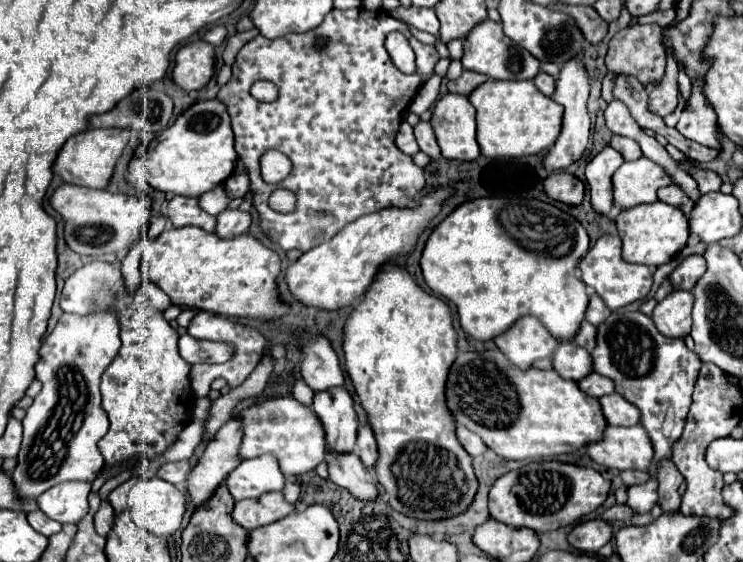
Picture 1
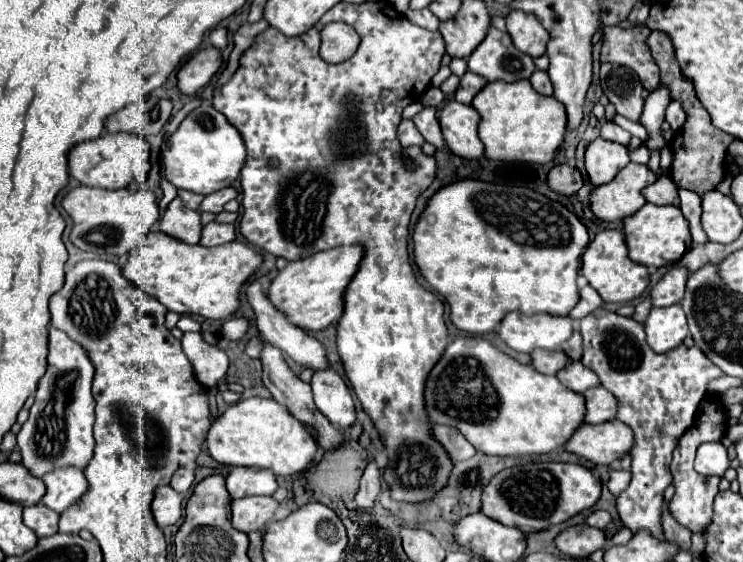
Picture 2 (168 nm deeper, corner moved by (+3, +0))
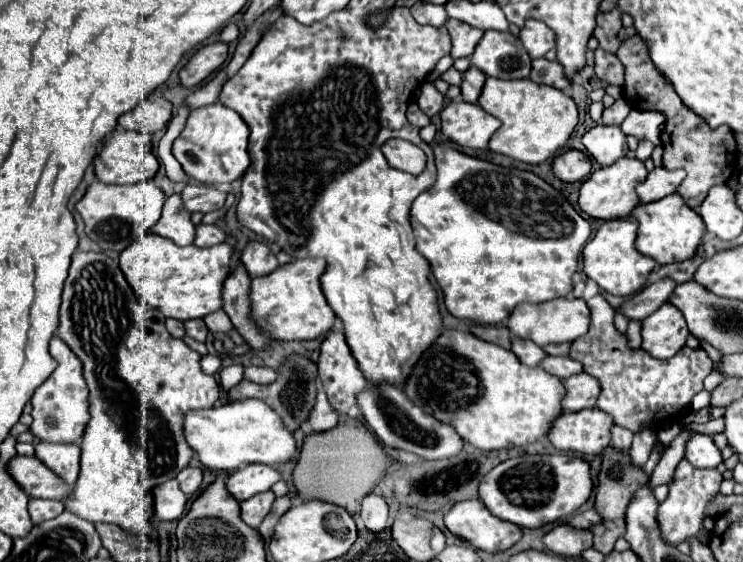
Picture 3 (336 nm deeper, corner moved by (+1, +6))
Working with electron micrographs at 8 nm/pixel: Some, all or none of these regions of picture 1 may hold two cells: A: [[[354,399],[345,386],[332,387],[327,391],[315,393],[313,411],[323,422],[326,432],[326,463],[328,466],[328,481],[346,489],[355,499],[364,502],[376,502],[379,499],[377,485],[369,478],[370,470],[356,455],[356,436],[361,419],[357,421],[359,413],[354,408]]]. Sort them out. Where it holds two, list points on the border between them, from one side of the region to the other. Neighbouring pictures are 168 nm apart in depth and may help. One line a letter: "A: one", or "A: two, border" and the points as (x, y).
A: two, border (327, 448), (336, 454), (354, 451)

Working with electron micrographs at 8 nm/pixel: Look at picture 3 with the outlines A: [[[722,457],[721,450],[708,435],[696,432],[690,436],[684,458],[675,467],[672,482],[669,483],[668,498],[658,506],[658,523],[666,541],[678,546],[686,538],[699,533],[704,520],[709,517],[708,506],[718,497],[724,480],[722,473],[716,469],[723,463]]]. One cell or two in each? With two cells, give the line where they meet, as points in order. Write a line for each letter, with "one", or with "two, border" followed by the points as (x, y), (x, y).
A: two, border (684, 458), (695, 466), (715, 468)

